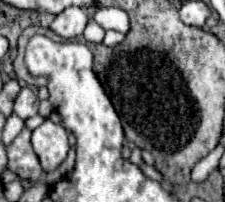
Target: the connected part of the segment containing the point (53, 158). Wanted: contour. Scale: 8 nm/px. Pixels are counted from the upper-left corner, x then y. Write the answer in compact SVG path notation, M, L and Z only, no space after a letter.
M46 120L32 132L32 146L46 172L54 172L68 156L70 144L64 126Z

